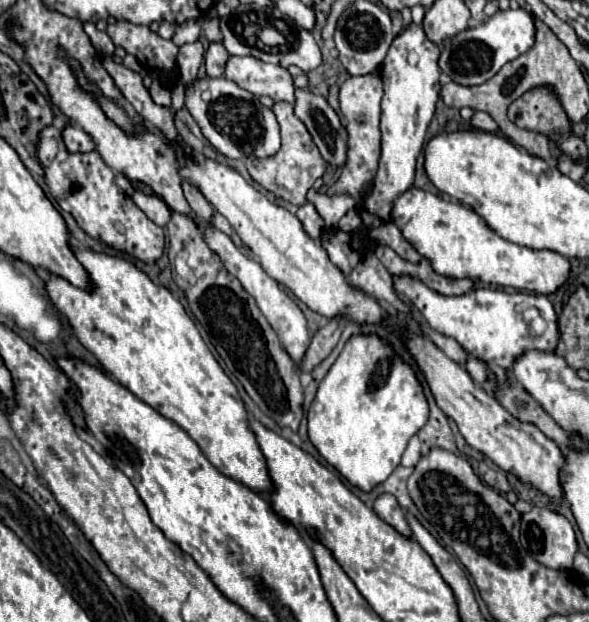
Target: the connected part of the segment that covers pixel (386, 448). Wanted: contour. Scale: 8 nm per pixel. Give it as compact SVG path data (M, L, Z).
M351 336L307 412L309 440L351 484L371 492L399 466L411 436L427 422L429 406L419 380L397 352L377 336Z

